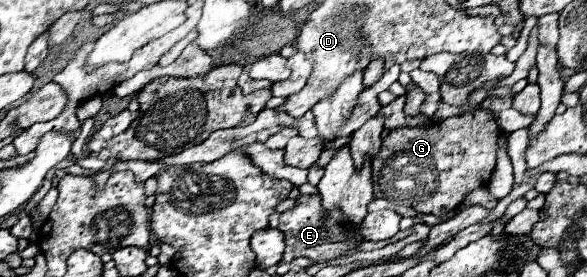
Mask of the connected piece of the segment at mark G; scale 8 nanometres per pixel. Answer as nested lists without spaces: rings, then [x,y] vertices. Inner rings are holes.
[[[483,103],[469,107],[465,113],[449,117],[429,127],[401,127],[393,129],[381,143],[379,153],[373,157],[373,195],[393,199],[395,205],[407,205],[421,213],[445,215],[461,205],[465,195],[473,189],[485,187],[495,169],[499,149],[499,125],[495,113],[485,109]]]

